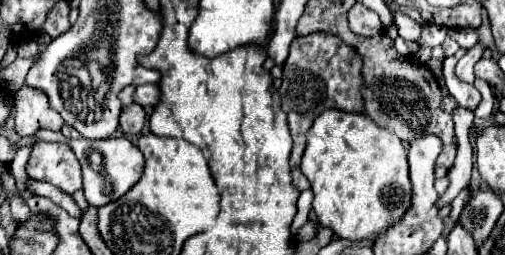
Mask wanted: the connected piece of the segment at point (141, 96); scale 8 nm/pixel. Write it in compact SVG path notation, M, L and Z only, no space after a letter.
M139 85L133 99L141 107L155 107L159 103L159 97L161 97L161 91L157 85Z

